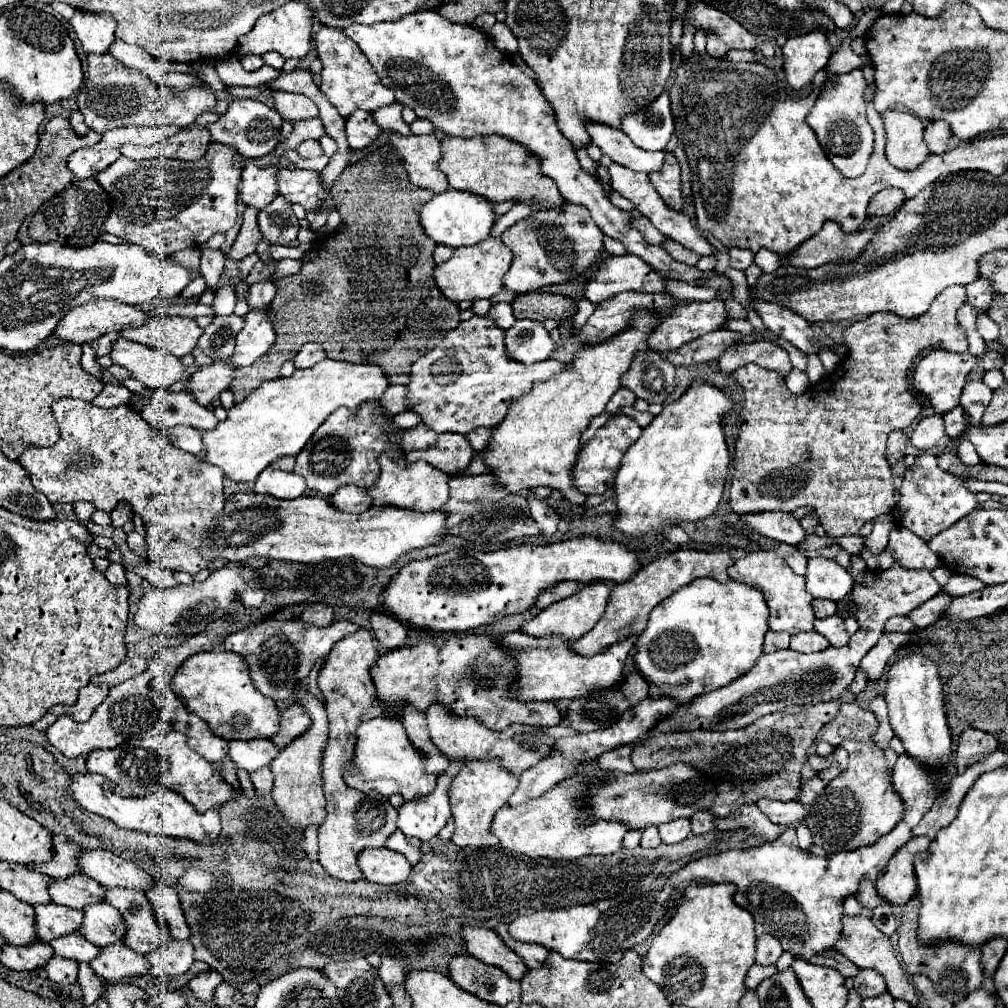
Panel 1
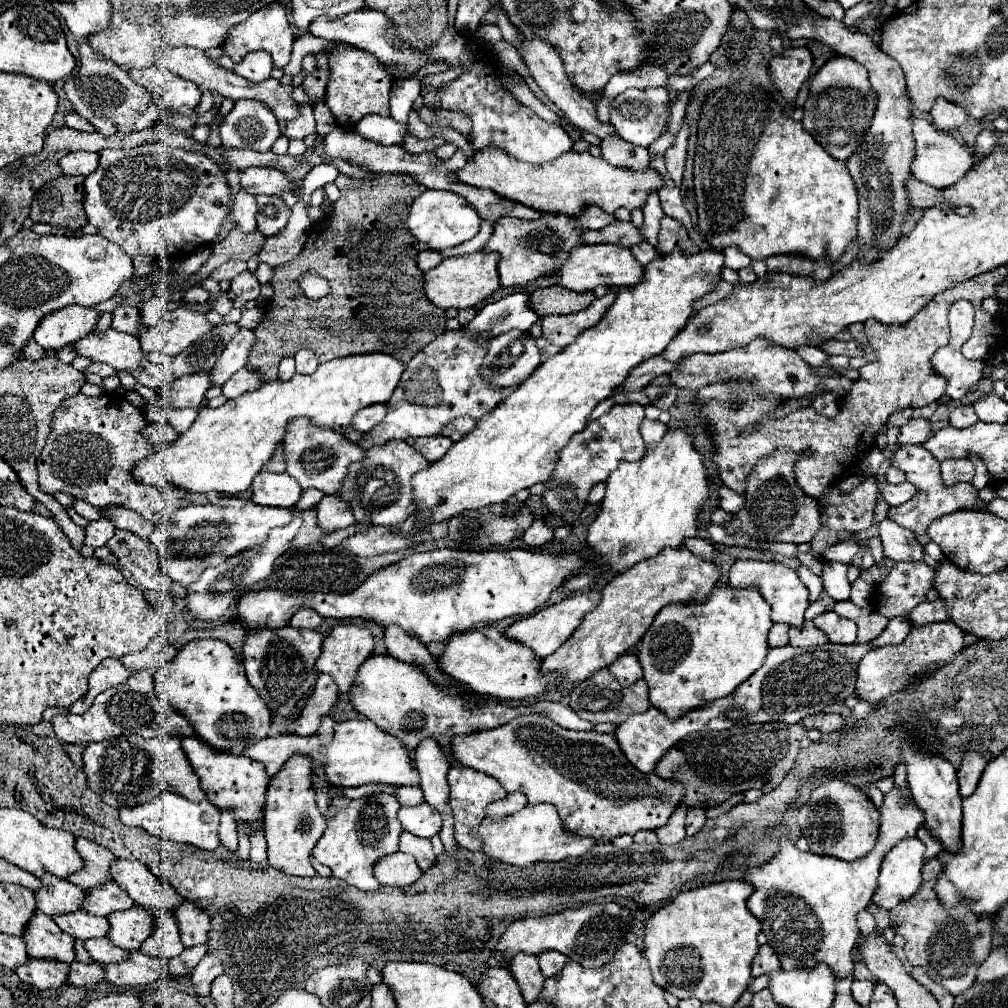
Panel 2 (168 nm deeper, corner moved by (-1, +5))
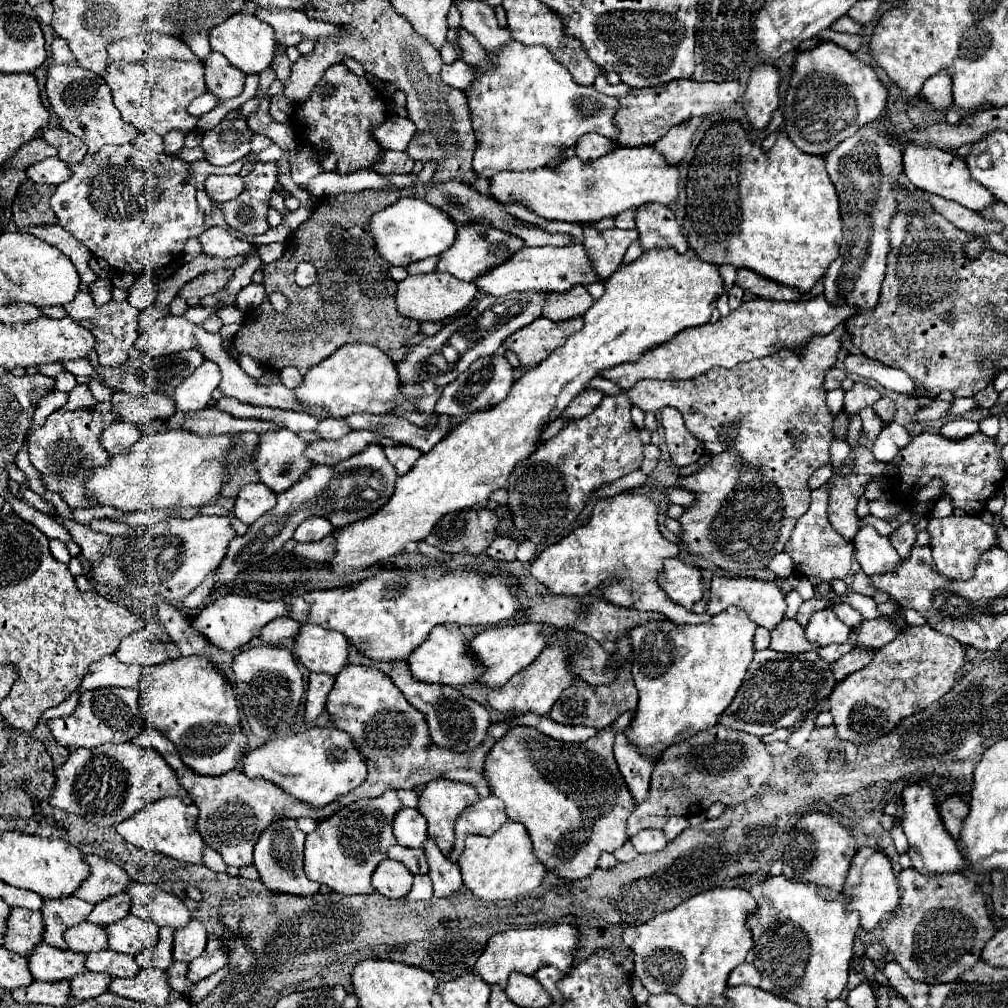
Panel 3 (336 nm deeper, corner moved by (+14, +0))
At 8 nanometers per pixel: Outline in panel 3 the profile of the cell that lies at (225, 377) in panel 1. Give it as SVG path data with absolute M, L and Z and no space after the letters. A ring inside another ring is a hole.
M114 393L112 395L112 413L118 415L118 421L128 423L146 423L156 417L170 417L176 413L176 403L172 397L162 393L132 395L132 393Z

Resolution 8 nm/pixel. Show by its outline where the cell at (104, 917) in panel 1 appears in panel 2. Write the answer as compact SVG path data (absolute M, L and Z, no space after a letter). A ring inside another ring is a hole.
M139 906L125 912L113 912L109 916L109 940L125 950L139 950L139 946L149 938L155 928L151 914Z

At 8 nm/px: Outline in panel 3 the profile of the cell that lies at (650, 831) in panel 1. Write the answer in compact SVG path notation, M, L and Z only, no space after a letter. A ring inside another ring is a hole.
M626 841L620 849L616 849L616 851L614 851L614 855L616 855L616 859L618 859L618 861L632 861L632 859L636 859L636 857L638 857L638 853L636 853L636 849L632 847L632 843L630 843L630 841Z

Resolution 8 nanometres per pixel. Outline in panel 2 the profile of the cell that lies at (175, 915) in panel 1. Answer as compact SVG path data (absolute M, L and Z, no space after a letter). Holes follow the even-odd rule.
M185 902L175 910L175 918L179 922L181 940L183 940L185 948L207 944L211 922L203 908L197 908L195 904Z

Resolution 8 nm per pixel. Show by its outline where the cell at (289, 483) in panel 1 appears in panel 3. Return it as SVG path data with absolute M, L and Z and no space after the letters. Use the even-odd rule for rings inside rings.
M252 483L252 485L246 485L238 493L236 505L234 505L234 515L242 523L250 525L260 515L270 511L274 505L276 505L276 493L270 487L266 487L264 483Z

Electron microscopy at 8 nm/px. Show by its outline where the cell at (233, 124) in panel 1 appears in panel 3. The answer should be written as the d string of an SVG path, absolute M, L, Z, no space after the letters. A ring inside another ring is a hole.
M224 119L204 133L202 149L206 153L206 161L212 165L230 165L244 159L252 151L252 137L254 131L248 127L246 119Z

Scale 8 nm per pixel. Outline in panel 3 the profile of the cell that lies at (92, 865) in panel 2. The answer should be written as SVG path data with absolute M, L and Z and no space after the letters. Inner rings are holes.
M86 855L84 861L90 867L90 875L86 877L86 881L82 881L82 885L76 889L74 895L88 903L102 901L108 895L122 893L130 883L130 877L116 863L104 857Z

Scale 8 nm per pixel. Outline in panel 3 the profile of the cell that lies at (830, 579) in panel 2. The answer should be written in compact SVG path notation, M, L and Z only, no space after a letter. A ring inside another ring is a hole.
M836 603L836 605L832 605L832 611L836 613L836 617L840 619L840 621L844 621L846 625L858 625L858 623L862 623L864 619L862 619L862 615L858 613L858 611L854 611L850 605L846 605L846 603Z

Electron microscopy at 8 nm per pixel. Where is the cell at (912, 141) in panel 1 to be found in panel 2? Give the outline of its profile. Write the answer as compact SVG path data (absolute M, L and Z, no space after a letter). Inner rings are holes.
M913 118L913 134L917 142L917 154L911 164L911 172L917 180L927 182L935 188L951 188L951 184L961 180L969 172L969 168L973 168L975 164L973 152L967 146L959 144L953 136L937 130L925 118Z

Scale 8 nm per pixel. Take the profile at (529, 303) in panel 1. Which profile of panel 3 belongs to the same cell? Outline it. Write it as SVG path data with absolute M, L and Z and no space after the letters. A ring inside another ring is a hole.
M576 285L576 289L570 289L568 293L562 295L560 293L546 295L546 309L550 311L552 321L564 321L576 315L584 315L592 303L594 299L580 285Z

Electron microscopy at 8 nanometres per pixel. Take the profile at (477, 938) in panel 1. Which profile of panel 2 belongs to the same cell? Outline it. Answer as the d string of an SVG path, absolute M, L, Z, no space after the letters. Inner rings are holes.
M519 952L519 954L509 962L507 968L513 972L513 978L517 980L525 1002L527 1002L527 1004L535 1002L535 1000L539 998L539 992L543 990L543 984L545 984L545 976L541 974L541 968L539 968L539 964L537 964L537 956Z

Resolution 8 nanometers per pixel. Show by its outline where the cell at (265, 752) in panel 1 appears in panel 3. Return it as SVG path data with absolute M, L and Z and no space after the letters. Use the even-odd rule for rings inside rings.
M312 727L290 737L268 739L264 745L244 755L242 769L248 777L264 777L314 809L356 789L368 775L366 761L354 747L352 737L334 727Z

